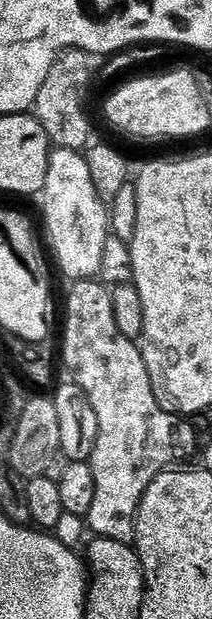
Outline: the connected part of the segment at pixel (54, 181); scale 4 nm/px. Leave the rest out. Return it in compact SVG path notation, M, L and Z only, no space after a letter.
M56 156L48 157L47 160L47 171L45 172L45 180L43 181L43 188L41 191L41 199L43 203L40 204L39 210L43 213L43 226L47 229L47 242L46 245L49 247L50 257L59 265L59 270L63 274L68 274L71 280L91 280L99 274L101 268L101 251L105 248L105 240L109 237L109 210L105 205L104 199L99 197L96 189L93 188L93 182L89 176L88 164L86 157L83 156L59 156L63 158L55 158Z

